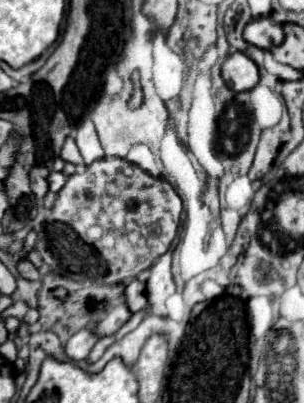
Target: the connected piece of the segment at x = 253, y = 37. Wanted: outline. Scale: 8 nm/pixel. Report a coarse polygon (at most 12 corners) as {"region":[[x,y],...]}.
{"region":[[271,17],[247,23],[245,41],[271,49],[283,41],[283,25]]}

